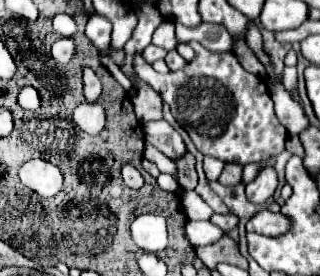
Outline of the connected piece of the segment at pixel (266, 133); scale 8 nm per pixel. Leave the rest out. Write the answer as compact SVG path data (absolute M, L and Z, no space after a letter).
M191 42L189 46L193 46L197 56L183 70L159 74L141 58L141 54L135 54L133 68L139 78L159 92L163 102L169 102L171 114L187 130L197 150L223 162L243 166L283 152L287 130L275 116L265 82L259 76L245 72L233 52L209 52L197 42Z

